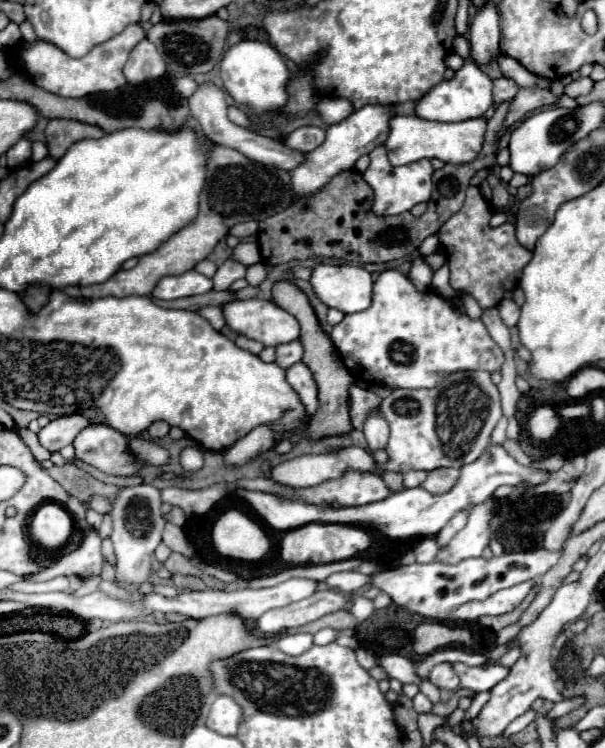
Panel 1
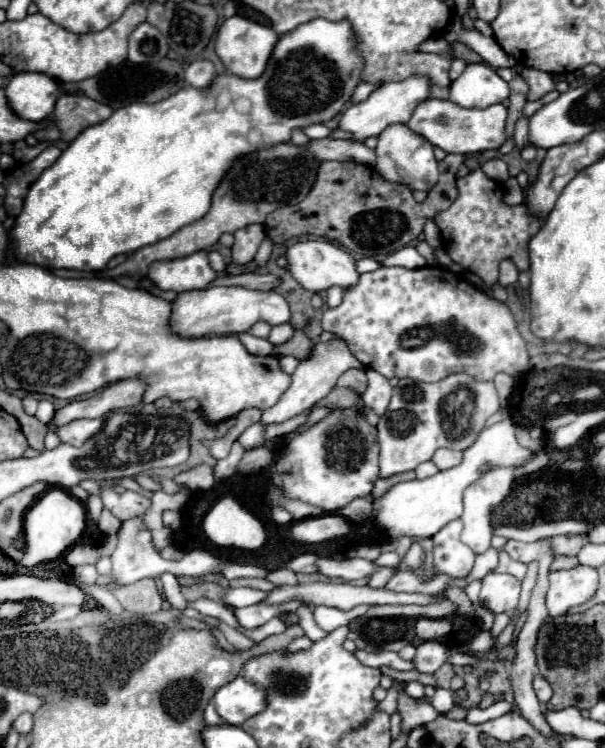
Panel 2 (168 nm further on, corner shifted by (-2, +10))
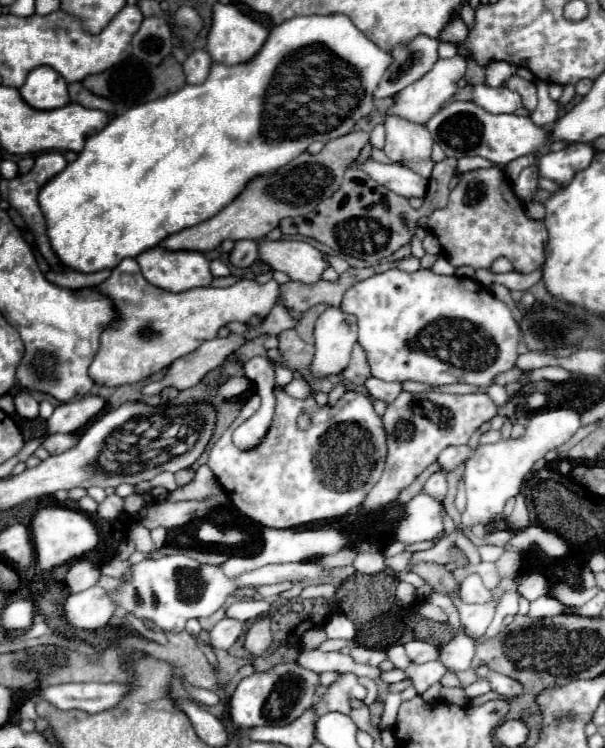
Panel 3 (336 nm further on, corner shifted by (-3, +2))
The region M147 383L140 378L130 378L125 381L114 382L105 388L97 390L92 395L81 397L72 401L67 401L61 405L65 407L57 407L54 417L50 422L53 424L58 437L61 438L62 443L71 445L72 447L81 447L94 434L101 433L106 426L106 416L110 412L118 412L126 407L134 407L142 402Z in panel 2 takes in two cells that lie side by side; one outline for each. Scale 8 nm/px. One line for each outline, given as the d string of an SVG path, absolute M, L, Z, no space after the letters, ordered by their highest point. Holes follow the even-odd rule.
M140 378L114 382L92 395L61 404L65 407L59 405L50 423L55 429L60 429L71 421L83 418L86 420L107 418L110 412L118 412L126 407L133 408L134 405L139 405L146 387L147 383Z
M86 418L71 421L68 425L55 429L62 443L72 447L81 447L94 434L101 433L105 429L106 418L97 420L86 420Z

